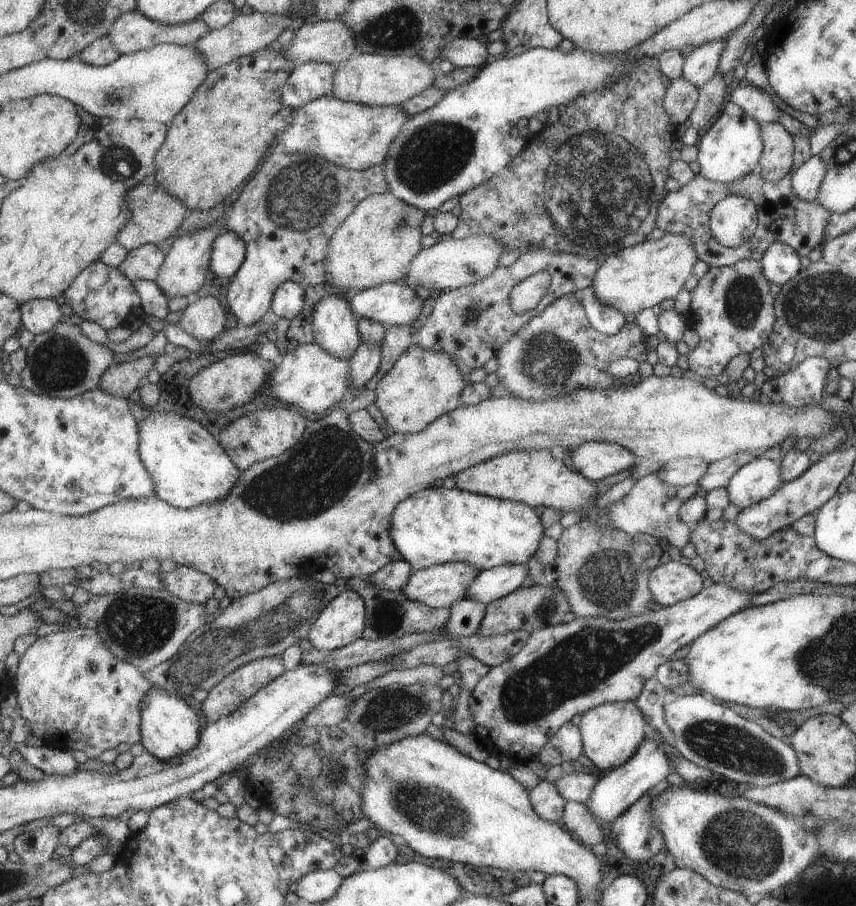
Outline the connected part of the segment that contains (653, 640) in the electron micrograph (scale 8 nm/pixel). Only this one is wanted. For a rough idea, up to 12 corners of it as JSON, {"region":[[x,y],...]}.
{"region":[[712,583],[621,620],[535,630],[469,696],[526,764],[571,716],[635,701],[753,596]]}

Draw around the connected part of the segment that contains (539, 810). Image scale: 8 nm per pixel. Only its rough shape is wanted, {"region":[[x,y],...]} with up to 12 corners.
{"region":[[540,780],[528,790],[541,820],[558,822],[565,799],[553,782]]}

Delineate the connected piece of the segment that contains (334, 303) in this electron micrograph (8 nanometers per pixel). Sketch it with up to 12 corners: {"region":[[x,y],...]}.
{"region":[[325,295],[312,314],[313,342],[352,357],[362,338],[340,295]]}

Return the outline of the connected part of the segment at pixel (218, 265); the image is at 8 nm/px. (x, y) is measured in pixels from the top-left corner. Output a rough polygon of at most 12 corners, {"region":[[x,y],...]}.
{"region":[[233,231],[217,236],[209,268],[225,282],[244,262],[244,240]]}

